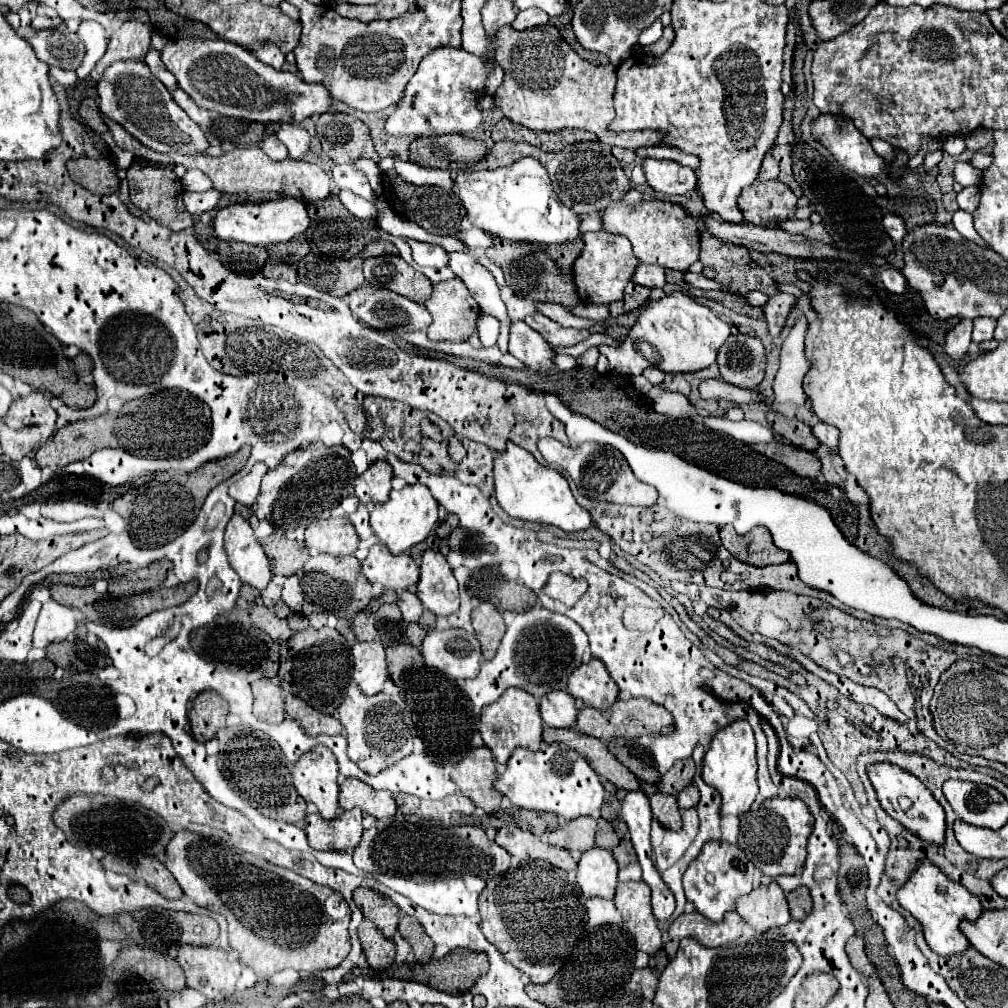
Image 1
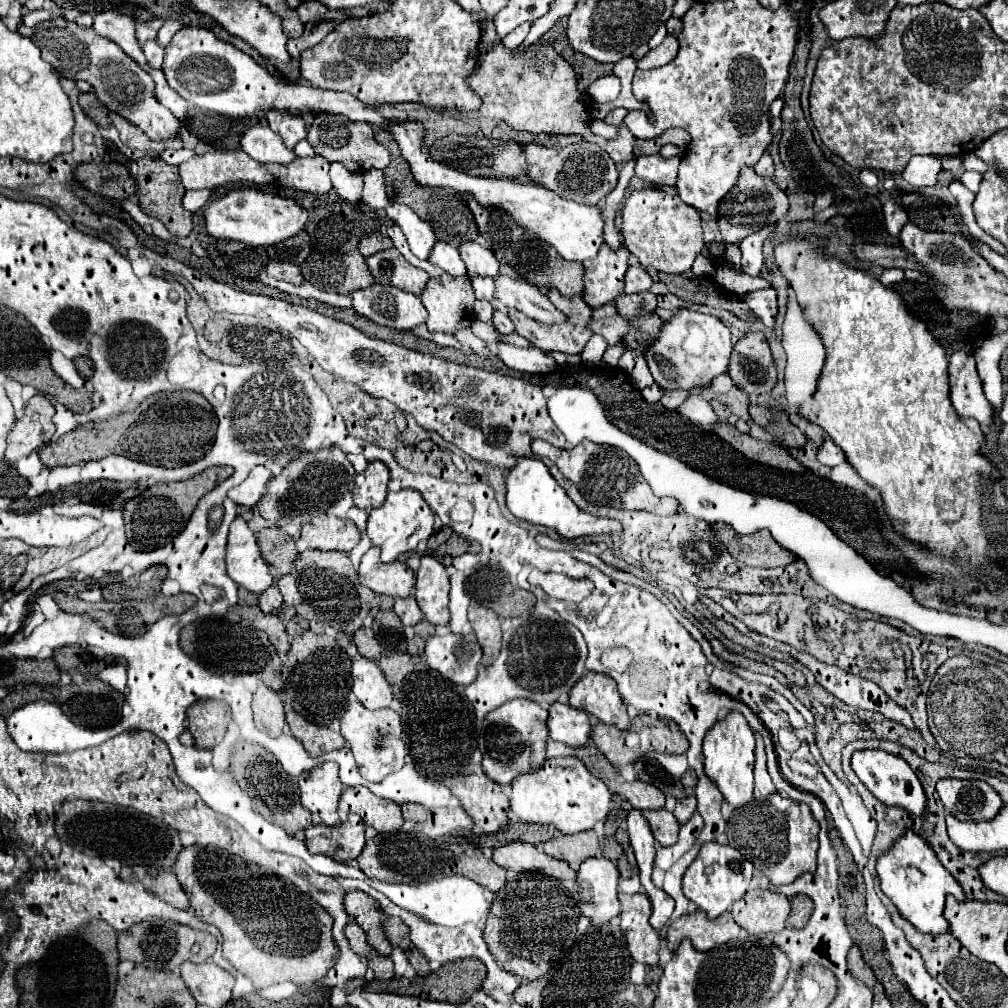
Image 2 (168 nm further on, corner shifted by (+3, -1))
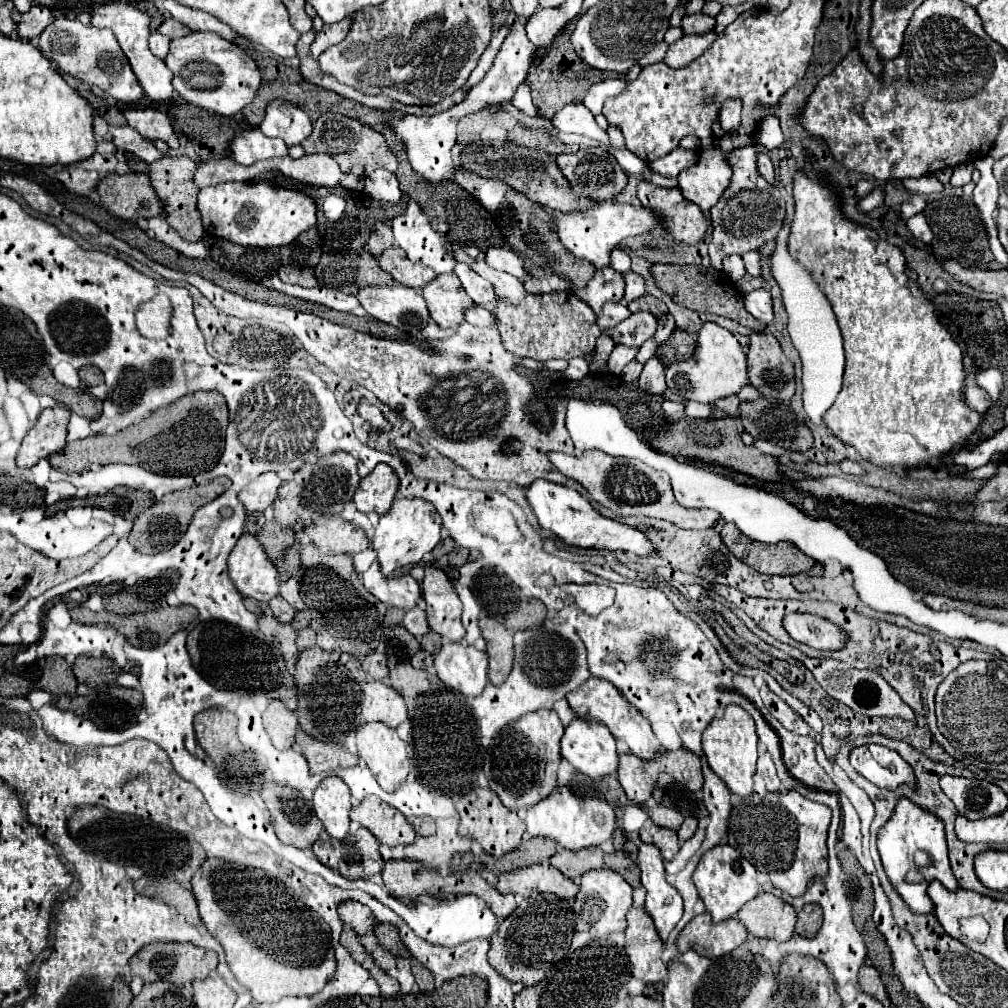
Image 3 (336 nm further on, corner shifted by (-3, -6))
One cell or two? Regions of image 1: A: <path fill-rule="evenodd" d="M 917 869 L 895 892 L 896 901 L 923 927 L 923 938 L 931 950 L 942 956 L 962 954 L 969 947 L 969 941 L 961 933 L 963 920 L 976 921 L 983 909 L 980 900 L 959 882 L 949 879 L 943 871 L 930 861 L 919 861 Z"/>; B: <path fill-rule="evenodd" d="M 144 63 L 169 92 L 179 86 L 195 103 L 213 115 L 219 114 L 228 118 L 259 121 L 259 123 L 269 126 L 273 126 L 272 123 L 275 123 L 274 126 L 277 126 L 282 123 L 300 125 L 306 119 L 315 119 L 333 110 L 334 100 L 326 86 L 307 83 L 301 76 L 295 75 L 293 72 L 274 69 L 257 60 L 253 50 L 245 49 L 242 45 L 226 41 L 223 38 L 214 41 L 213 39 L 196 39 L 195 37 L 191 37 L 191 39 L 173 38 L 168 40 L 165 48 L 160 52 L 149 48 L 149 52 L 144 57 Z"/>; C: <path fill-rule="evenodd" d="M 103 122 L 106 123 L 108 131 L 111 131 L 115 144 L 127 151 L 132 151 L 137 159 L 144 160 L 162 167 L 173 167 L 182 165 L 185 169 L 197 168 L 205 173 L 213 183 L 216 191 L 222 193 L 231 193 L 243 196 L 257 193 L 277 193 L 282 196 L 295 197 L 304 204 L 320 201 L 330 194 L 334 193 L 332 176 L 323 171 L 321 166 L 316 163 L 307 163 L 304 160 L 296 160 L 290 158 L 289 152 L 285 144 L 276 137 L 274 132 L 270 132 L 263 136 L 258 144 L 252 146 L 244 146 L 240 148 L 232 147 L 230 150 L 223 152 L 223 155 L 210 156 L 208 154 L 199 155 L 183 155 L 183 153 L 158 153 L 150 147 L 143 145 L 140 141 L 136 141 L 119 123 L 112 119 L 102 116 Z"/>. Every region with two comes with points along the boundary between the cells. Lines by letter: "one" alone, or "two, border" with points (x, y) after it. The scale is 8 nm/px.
A: one
B: two, border (160, 52), (160, 59), (175, 78), (178, 85)
C: two, border (258, 144), (274, 160), (289, 158)

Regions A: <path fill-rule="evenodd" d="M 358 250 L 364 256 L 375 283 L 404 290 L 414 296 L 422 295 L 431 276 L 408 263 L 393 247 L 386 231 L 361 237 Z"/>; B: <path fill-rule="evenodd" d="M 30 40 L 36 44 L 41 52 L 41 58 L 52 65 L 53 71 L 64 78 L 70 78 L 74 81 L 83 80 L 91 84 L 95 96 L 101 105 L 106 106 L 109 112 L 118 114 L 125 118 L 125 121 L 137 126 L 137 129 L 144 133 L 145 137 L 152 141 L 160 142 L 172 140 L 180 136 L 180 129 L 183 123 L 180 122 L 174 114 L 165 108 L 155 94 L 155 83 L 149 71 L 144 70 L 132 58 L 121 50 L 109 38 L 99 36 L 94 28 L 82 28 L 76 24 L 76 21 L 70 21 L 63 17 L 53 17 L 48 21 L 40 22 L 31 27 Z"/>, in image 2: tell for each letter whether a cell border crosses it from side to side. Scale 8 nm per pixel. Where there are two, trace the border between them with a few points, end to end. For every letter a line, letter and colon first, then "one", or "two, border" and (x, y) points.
A: two, border (393, 247), (376, 251), (365, 258)
B: one

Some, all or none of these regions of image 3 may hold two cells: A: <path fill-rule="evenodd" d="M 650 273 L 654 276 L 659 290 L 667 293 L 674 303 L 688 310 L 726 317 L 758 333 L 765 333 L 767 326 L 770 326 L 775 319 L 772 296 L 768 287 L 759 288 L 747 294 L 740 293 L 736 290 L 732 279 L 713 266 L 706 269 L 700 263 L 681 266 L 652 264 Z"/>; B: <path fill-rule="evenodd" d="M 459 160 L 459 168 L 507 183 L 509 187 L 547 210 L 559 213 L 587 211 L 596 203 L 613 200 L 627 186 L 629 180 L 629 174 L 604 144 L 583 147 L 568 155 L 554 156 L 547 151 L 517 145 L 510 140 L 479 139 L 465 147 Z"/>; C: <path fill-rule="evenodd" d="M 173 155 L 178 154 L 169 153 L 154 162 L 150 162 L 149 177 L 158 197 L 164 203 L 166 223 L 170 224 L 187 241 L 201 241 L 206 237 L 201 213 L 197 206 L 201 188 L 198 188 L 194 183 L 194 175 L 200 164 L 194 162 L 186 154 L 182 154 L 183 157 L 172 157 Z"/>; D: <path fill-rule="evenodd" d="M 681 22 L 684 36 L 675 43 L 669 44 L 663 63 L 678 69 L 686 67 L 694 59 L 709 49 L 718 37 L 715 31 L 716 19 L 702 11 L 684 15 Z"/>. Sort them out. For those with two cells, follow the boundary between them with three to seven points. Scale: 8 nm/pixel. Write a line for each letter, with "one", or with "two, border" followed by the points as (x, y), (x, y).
A: two, border (743, 294), (742, 305), (766, 326)
B: two, border (556, 156), (557, 165), (572, 188), (579, 194), (592, 198), (596, 202)
C: one
D: two, border (714, 30), (708, 30), (702, 34), (684, 35)

